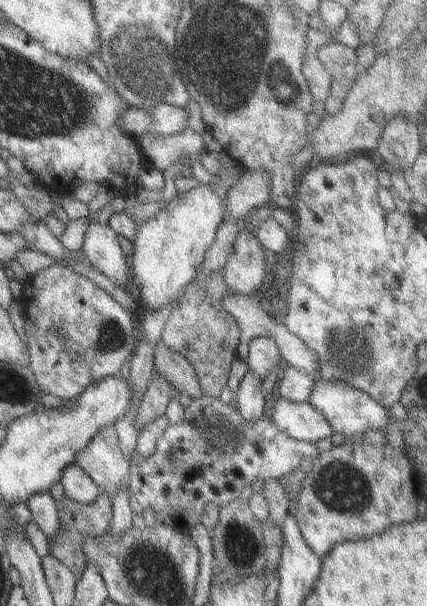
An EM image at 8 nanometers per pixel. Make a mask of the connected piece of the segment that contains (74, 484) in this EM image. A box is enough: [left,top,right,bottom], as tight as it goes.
[59,464,101,505]

